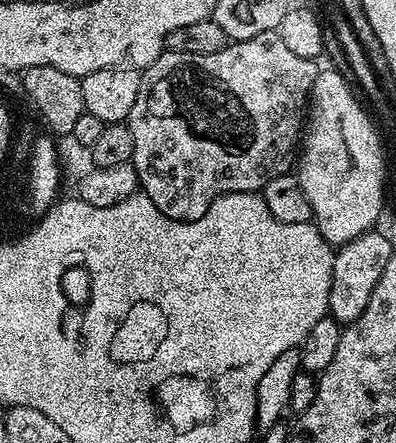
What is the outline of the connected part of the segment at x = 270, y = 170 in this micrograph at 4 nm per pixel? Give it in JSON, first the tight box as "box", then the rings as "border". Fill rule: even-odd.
{"box":[125,31,319,223],"border":[[[278,31],[228,42],[217,53],[194,55],[164,50],[153,65],[142,68],[141,93],[137,93],[125,120],[129,133],[133,133],[130,162],[135,166],[142,194],[165,217],[192,223],[207,215],[209,205],[219,195],[262,192],[265,184],[288,174],[296,162],[311,90],[319,72],[316,60],[297,57],[281,41]]]}

